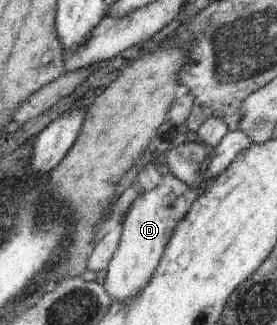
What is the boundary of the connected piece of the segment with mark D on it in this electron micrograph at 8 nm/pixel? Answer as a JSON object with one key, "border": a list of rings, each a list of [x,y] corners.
{"border":[[[172,174],[163,176],[152,192],[138,189],[138,195],[122,219],[118,247],[106,268],[102,287],[111,301],[126,302],[140,295],[158,267],[174,228],[186,217],[200,190],[190,189]]]}

